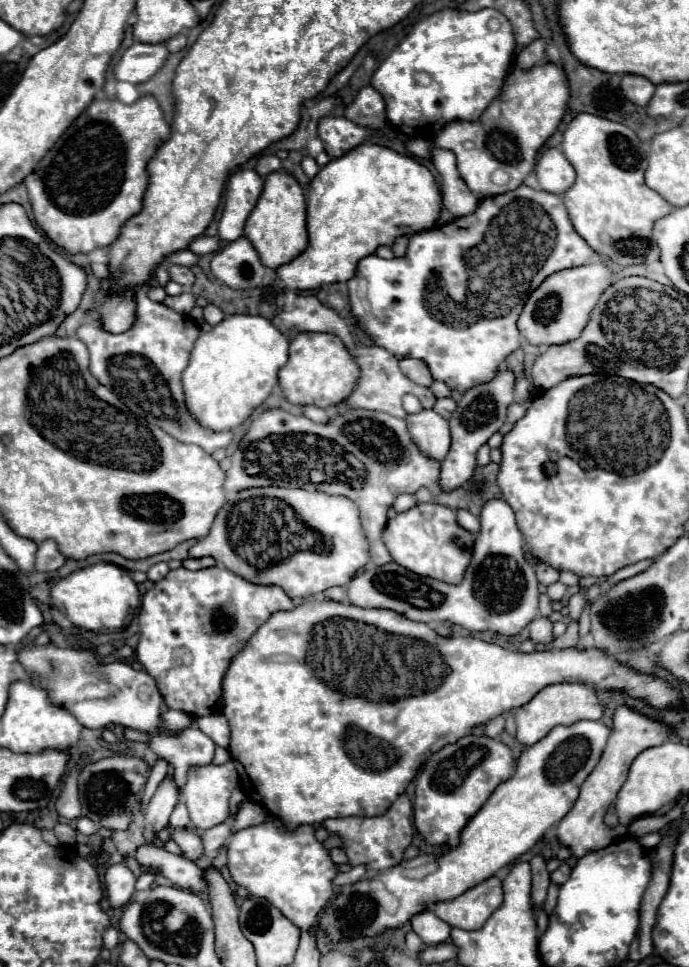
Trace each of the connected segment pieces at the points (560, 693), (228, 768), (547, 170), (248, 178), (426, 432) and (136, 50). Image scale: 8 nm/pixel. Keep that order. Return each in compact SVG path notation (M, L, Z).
M551 684L539 690L531 702L523 704L515 710L515 722L517 722L517 740L525 746L533 746L541 738L549 734L551 728L557 724L573 724L579 720L599 720L603 716L603 708L597 700L597 694L587 684Z
M229 760L225 764L207 764L207 766L195 766L189 770L187 774L187 784L181 790L181 798L189 810L191 822L195 828L199 830L207 830L213 828L221 822L227 820L229 816L229 798L231 792L235 790L239 778L237 778L237 770L235 764Z
M549 148L543 152L535 166L535 176L539 186L553 194L563 194L575 182L575 170L559 148Z
M237 170L231 174L225 192L225 208L219 220L217 236L233 242L243 234L243 226L263 190L263 178L255 170Z
M421 410L419 414L409 414L407 430L419 452L427 458L435 458L441 462L447 456L451 436L449 436L449 422L439 416L435 410Z
M135 42L127 48L113 68L115 80L127 80L133 84L147 82L167 60L169 52L163 44L141 44Z

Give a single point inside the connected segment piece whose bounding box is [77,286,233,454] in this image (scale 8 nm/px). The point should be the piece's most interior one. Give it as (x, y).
(143, 365)

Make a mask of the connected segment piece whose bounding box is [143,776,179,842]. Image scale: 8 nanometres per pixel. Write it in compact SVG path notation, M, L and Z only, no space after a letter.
M165 776L163 782L157 786L155 796L151 798L143 820L147 842L153 842L157 838L157 832L169 824L169 816L177 802L179 802L179 788L175 786L175 780L171 776Z

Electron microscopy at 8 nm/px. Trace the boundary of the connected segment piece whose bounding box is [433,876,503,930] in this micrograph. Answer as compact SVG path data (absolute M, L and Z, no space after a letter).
M491 876L471 890L465 890L459 898L451 902L437 902L433 912L447 924L463 930L479 930L487 918L503 904L501 878Z

